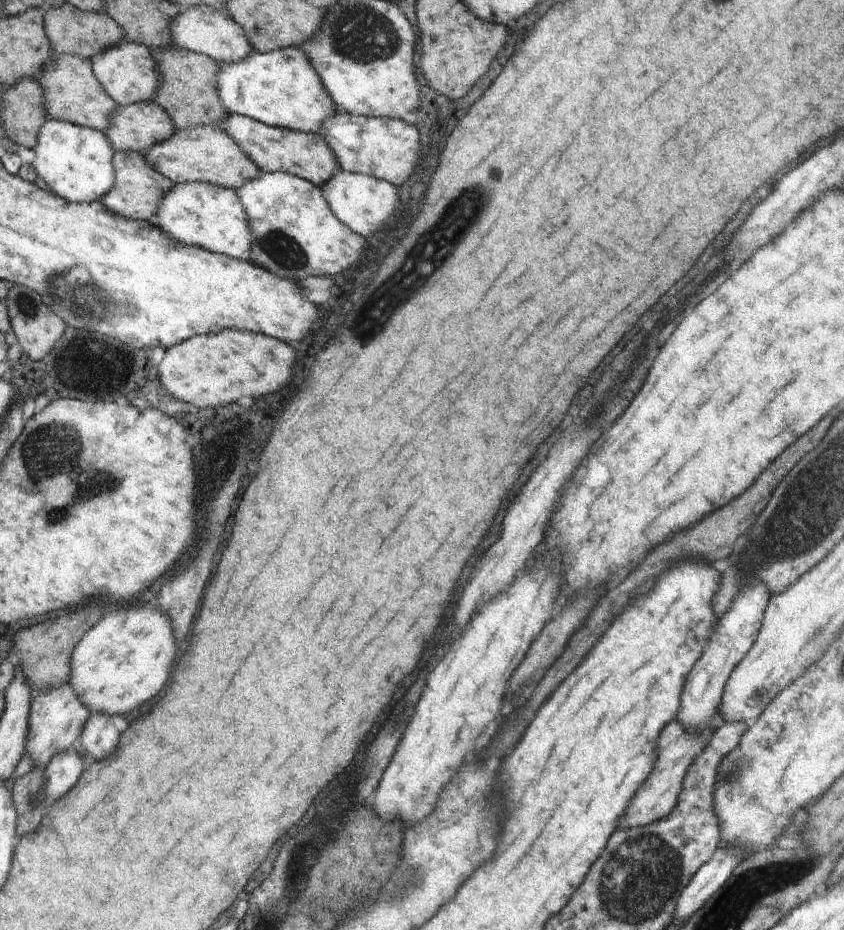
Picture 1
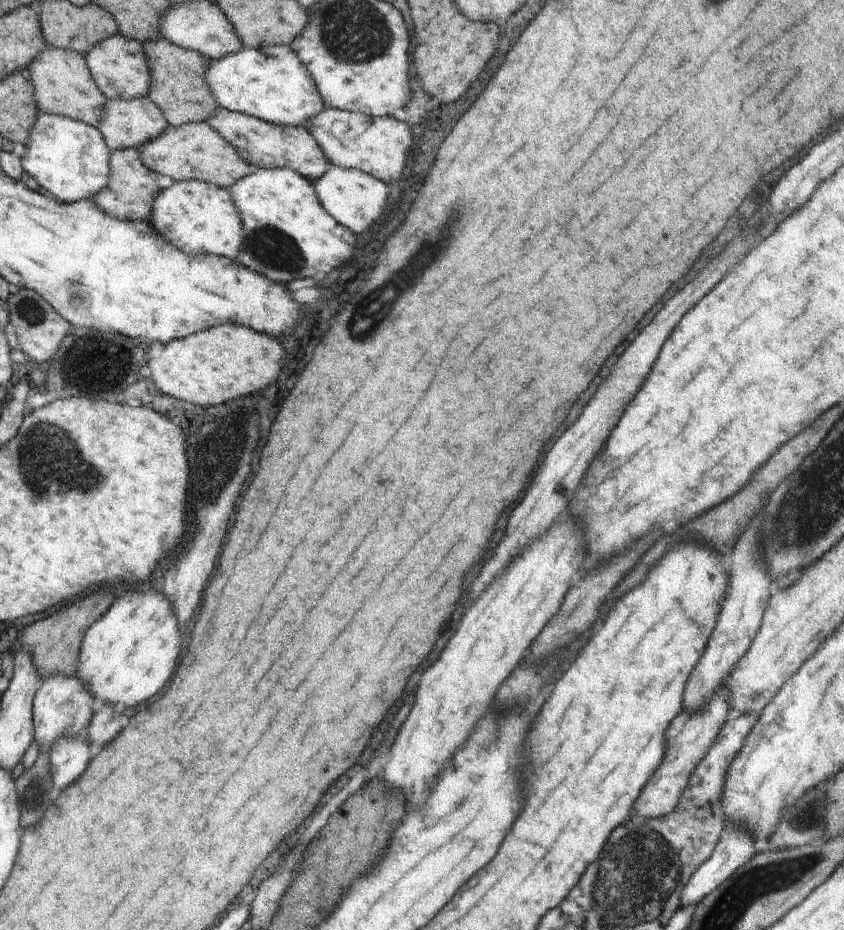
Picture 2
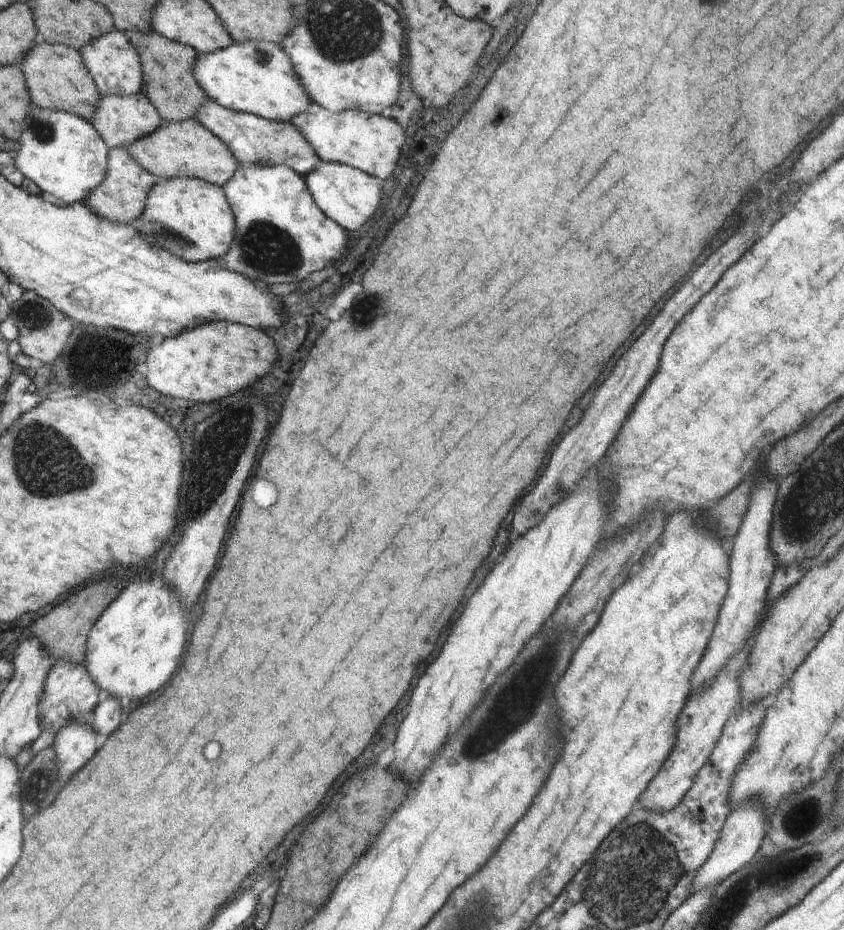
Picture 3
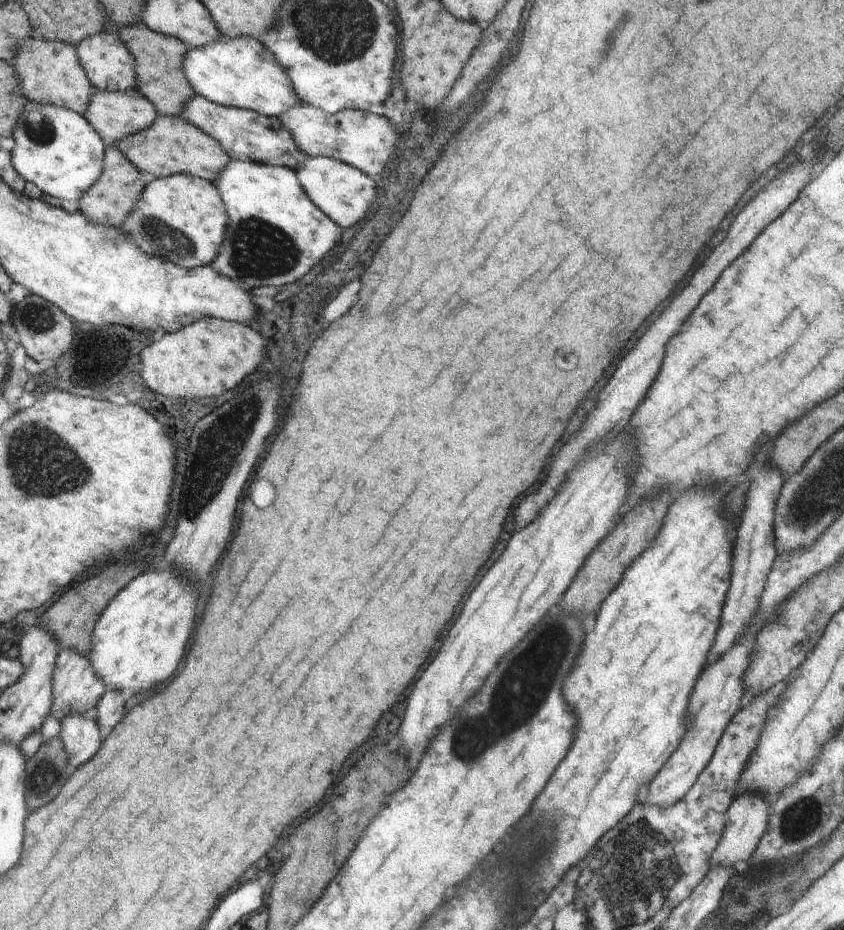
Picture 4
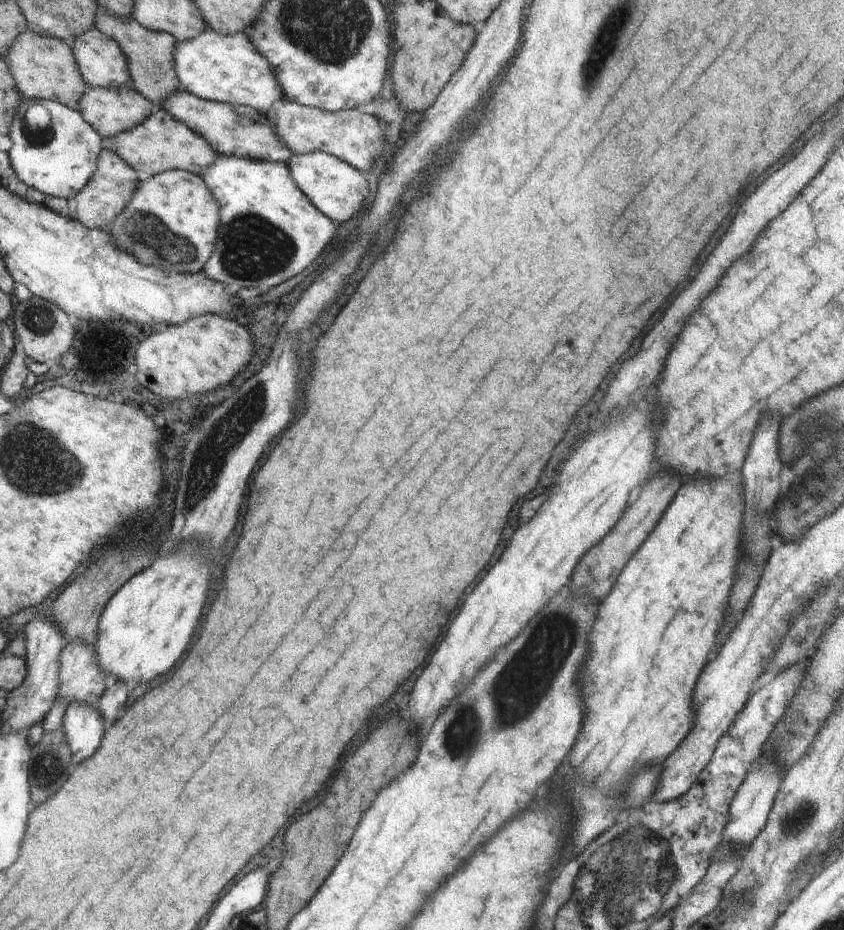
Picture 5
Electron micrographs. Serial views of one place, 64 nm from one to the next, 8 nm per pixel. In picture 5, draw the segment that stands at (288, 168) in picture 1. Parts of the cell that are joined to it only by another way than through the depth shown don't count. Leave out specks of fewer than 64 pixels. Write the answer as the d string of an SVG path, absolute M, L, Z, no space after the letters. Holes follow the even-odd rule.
M186 91L168 97L162 108L204 137L220 156L237 156L254 160L287 164L294 154L279 137L276 127L266 114L244 105L209 101Z

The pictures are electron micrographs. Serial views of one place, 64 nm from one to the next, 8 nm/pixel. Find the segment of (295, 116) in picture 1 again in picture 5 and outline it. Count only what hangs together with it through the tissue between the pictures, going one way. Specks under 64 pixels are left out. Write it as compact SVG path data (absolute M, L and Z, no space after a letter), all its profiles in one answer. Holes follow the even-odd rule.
M206 28L195 39L179 42L173 62L181 84L180 90L200 98L244 105L262 113L267 113L275 103L284 100L285 94L273 73L272 65L269 65L246 33L221 35L212 28Z

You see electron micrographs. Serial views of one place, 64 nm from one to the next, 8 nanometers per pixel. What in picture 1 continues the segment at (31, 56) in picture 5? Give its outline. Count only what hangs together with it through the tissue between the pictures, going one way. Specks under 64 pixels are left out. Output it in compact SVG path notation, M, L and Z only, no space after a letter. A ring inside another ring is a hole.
M59 53L53 58L53 62L41 71L39 78L45 90L43 95L46 99L47 114L51 119L64 120L103 133L111 129L119 103L104 90L102 83L96 78L90 59Z

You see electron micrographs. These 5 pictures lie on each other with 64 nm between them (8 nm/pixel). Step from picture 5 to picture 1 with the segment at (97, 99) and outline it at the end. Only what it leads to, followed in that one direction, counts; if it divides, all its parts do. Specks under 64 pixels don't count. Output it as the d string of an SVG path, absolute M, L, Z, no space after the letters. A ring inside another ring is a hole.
M135 102L119 107L111 129L104 131L115 151L142 153L172 138L176 128L169 114L156 102Z

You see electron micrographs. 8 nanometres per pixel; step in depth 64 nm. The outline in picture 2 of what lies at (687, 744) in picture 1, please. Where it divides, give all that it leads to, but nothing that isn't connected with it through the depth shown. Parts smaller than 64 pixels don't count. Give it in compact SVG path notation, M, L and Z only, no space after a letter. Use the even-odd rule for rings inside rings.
M724 684L713 696L713 700L698 713L682 710L672 719L665 732L666 745L662 762L651 779L644 785L640 796L634 801L633 814L643 819L662 818L679 805L681 794L688 784L691 772L707 755L708 749L716 740L724 721L730 716L729 689Z

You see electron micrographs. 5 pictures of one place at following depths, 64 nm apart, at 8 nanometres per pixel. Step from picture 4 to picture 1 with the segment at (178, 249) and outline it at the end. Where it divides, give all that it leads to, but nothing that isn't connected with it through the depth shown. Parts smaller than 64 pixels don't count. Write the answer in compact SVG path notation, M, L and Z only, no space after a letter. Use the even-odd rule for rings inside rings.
M200 181L175 183L158 207L157 224L174 241L213 253L225 254L239 261L248 261L251 251L251 228L248 215L234 189Z

